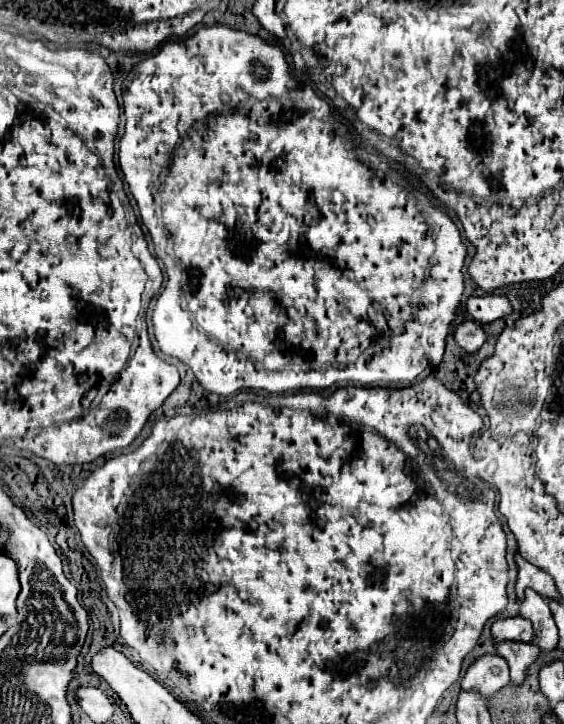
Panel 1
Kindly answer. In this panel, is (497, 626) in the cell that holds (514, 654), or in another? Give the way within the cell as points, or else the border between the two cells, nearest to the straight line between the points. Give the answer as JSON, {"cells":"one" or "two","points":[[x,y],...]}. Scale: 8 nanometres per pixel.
{"cells":"two","points":[[495,644],[503,644],[503,642],[506,641],[513,641],[517,644],[531,644]]}

